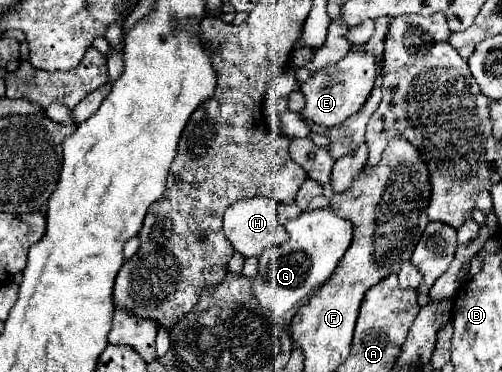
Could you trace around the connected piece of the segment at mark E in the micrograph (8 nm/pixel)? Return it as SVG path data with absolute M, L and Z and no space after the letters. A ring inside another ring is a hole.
M362 50L348 52L336 66L326 66L318 72L314 72L302 86L300 92L304 92L306 106L302 108L302 118L310 120L320 126L336 126L356 114L362 104L370 98L370 92L374 88L376 80L376 58L374 54Z

